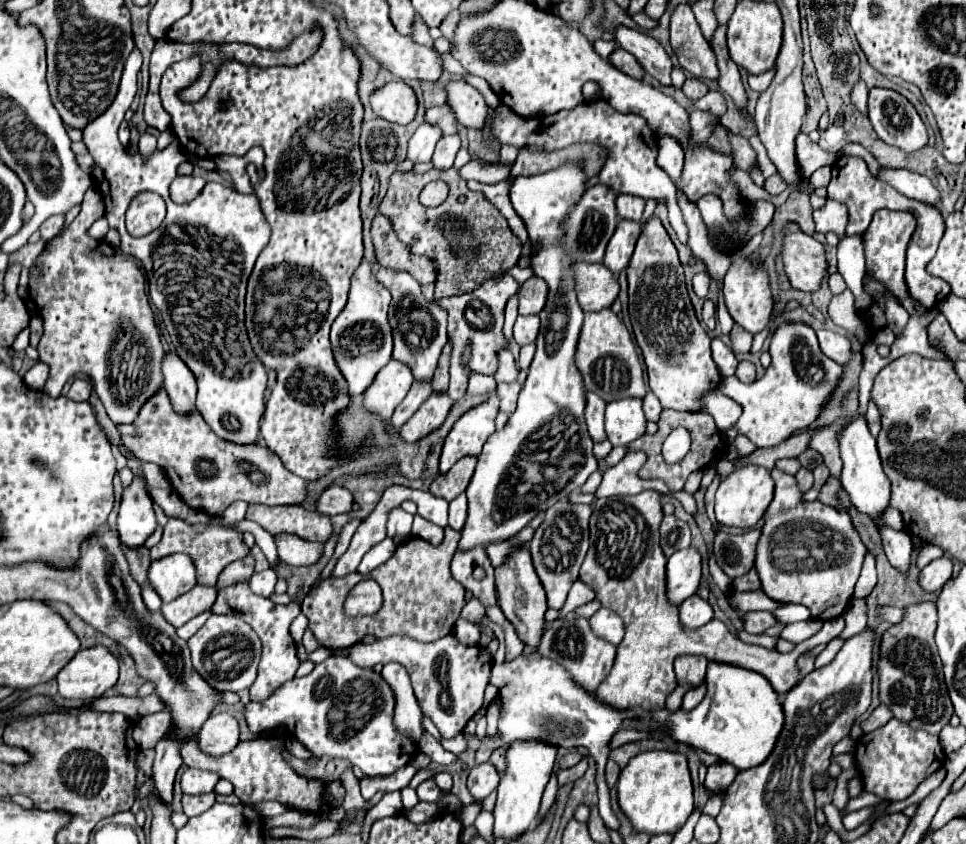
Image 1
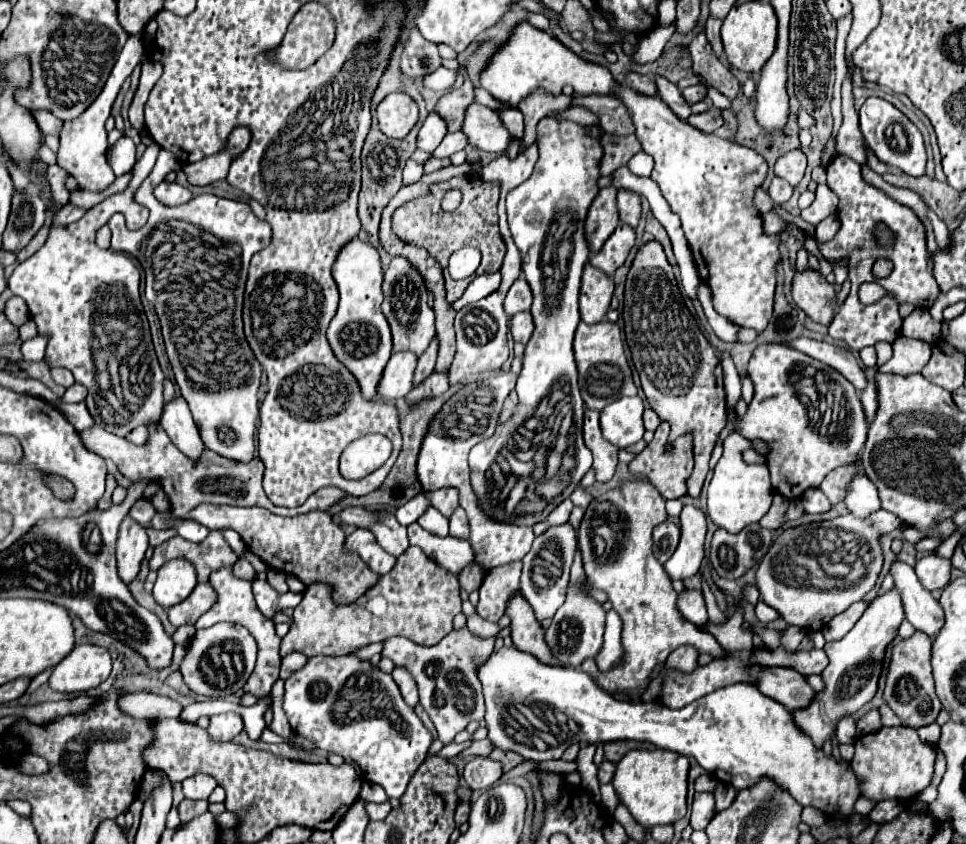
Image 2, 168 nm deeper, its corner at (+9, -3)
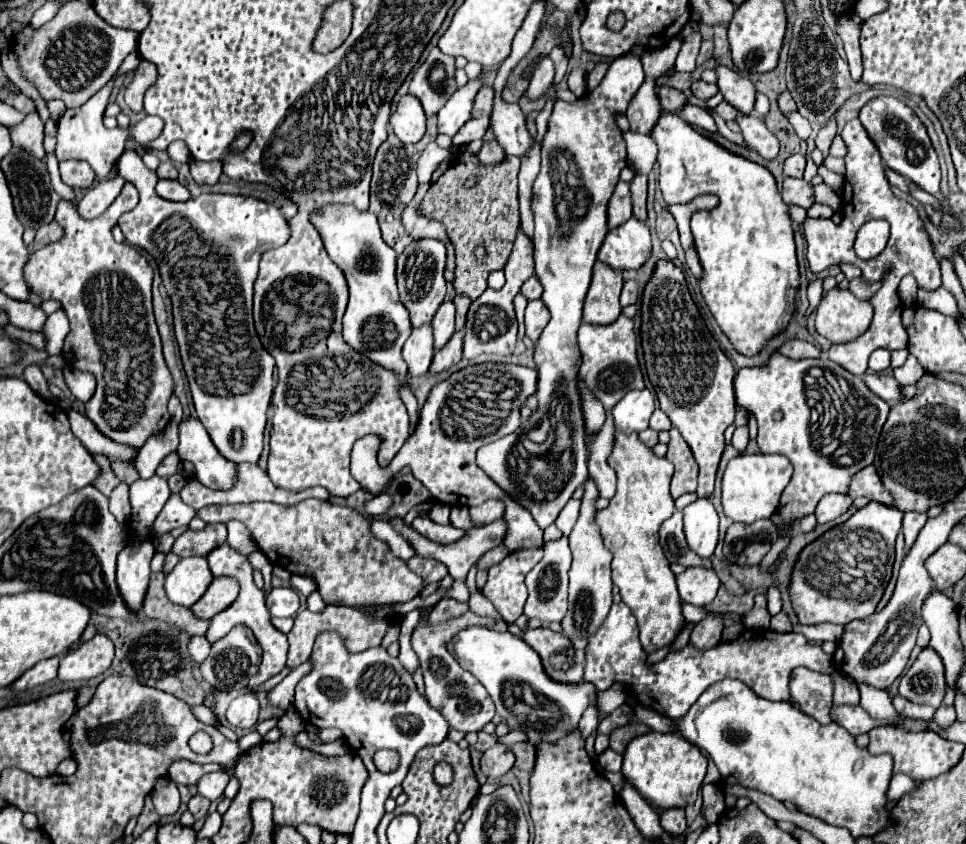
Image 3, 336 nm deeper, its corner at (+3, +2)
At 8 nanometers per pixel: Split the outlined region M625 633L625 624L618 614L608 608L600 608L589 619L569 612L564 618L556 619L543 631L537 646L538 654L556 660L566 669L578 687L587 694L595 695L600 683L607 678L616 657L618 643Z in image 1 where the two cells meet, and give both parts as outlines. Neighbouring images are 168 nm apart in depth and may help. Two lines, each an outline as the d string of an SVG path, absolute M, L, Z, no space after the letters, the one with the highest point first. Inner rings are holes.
M600 608L593 616L588 619L589 626L594 634L599 638L605 639L612 645L618 645L625 633L625 624L618 614L608 608Z
M569 612L564 618L551 622L551 625L543 631L540 643L537 646L538 654L559 662L570 673L571 680L590 695L595 695L600 683L610 673L616 657L616 650L615 645L594 634L587 618L581 618L573 612Z

